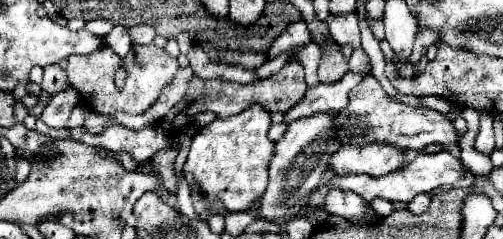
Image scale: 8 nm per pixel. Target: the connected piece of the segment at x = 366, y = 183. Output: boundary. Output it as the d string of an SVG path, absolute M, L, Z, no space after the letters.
M448 151L442 153L434 153L434 155L418 155L412 163L408 163L406 167L400 167L396 171L390 171L388 175L382 177L370 177L370 175L334 175L326 185L318 187L316 191L312 191L312 195L308 195L308 203L306 209L314 211L314 209L322 209L324 199L328 195L328 191L332 191L332 187L340 187L350 189L354 193L358 193L360 197L364 197L366 201L374 201L376 197L388 199L388 201L412 201L418 193L432 193L436 191L436 187L440 185L452 185L452 181L456 183L456 175L462 173L462 163L460 159L452 157Z

